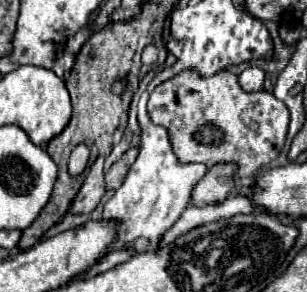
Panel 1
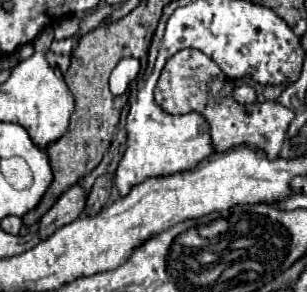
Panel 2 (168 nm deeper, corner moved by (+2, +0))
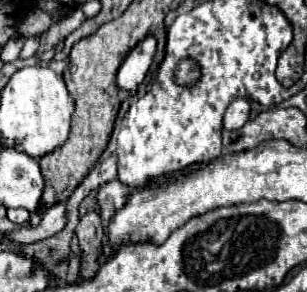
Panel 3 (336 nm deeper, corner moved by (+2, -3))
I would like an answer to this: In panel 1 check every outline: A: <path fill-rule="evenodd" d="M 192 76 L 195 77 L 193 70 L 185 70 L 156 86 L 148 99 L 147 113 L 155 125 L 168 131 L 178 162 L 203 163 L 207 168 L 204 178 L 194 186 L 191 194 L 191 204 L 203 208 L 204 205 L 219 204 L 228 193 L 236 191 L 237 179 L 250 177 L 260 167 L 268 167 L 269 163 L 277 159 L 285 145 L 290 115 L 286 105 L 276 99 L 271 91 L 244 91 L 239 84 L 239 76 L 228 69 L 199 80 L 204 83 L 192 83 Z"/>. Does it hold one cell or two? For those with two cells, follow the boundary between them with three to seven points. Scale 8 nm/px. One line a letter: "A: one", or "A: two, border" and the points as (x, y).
A: two, border (207, 170), (215, 164), (230, 163), (234, 167), (233, 176), (236, 179)

